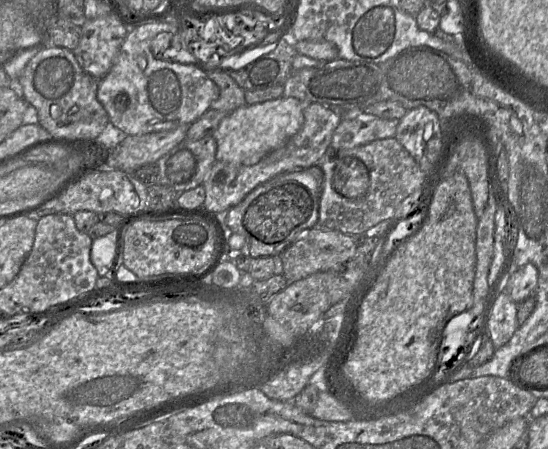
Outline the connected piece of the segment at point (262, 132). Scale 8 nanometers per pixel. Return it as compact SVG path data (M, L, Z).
M280 97L253 105L245 105L222 119L213 133L217 143L216 161L251 166L282 148L304 123L304 103L293 97Z

